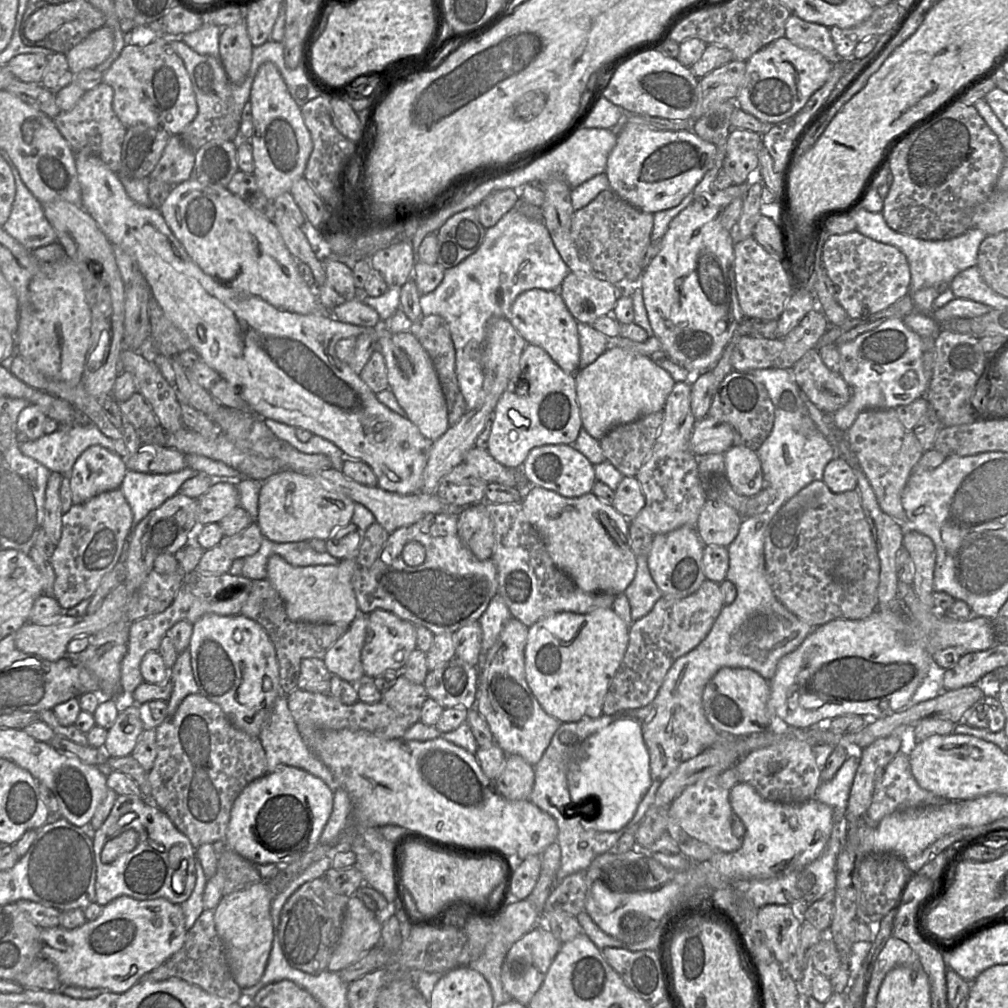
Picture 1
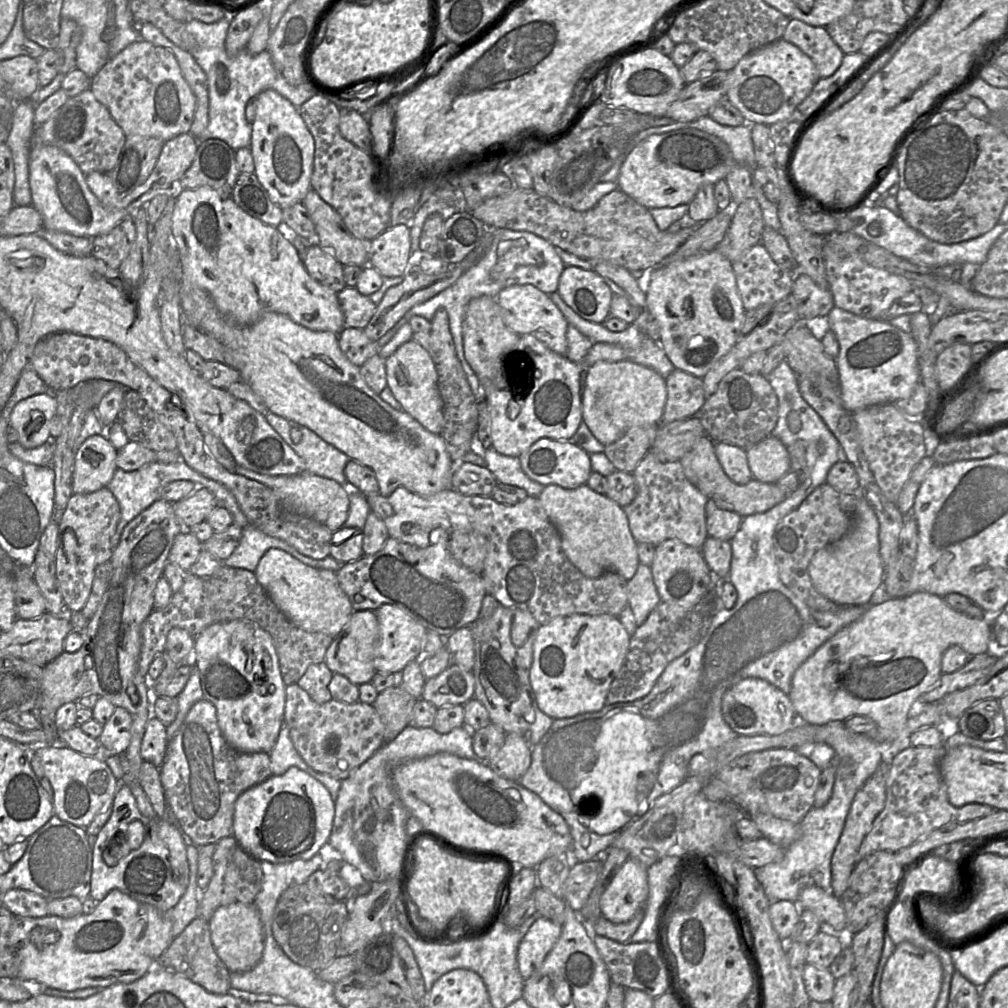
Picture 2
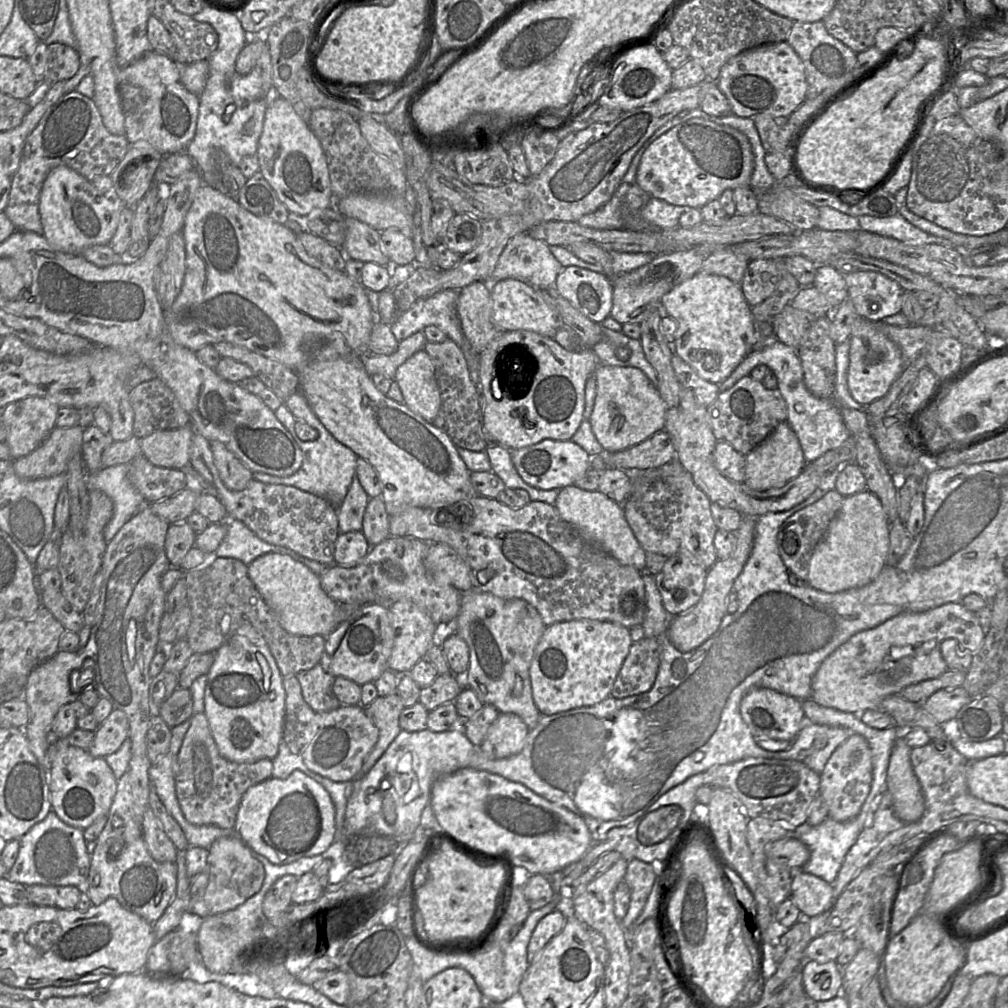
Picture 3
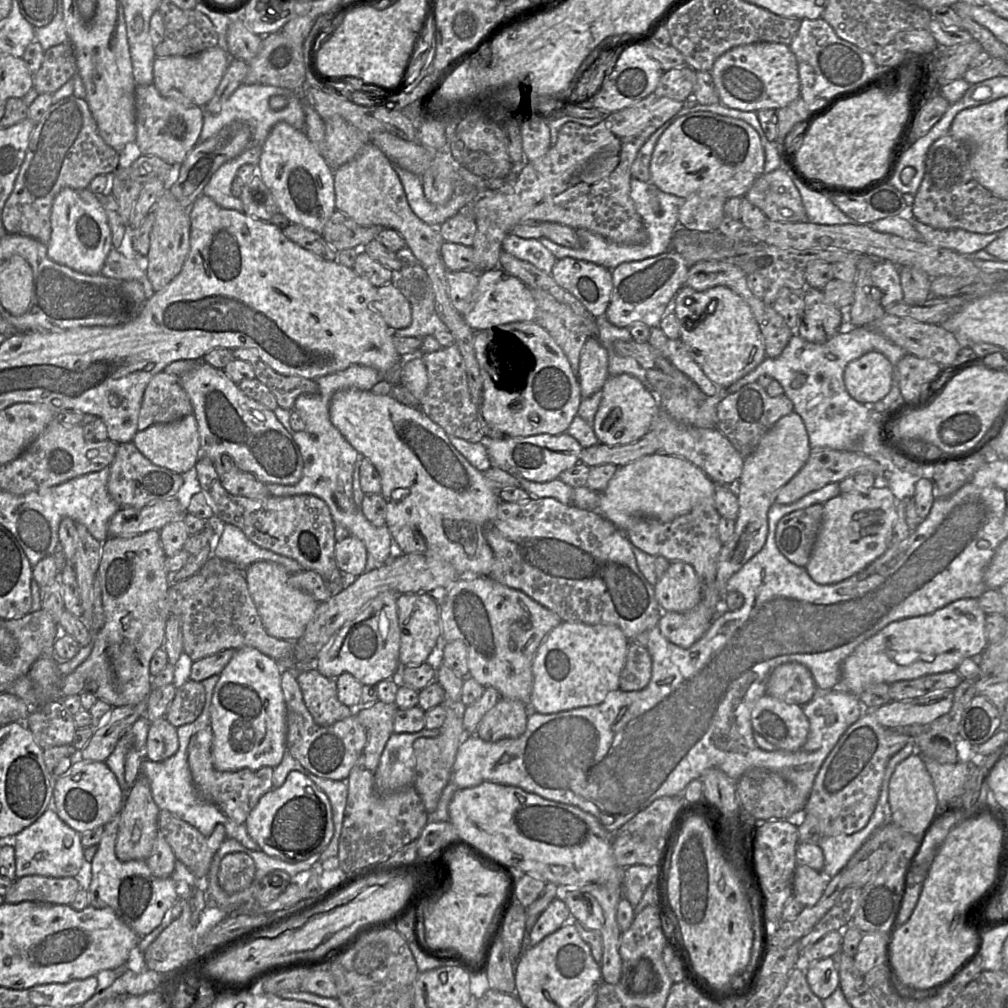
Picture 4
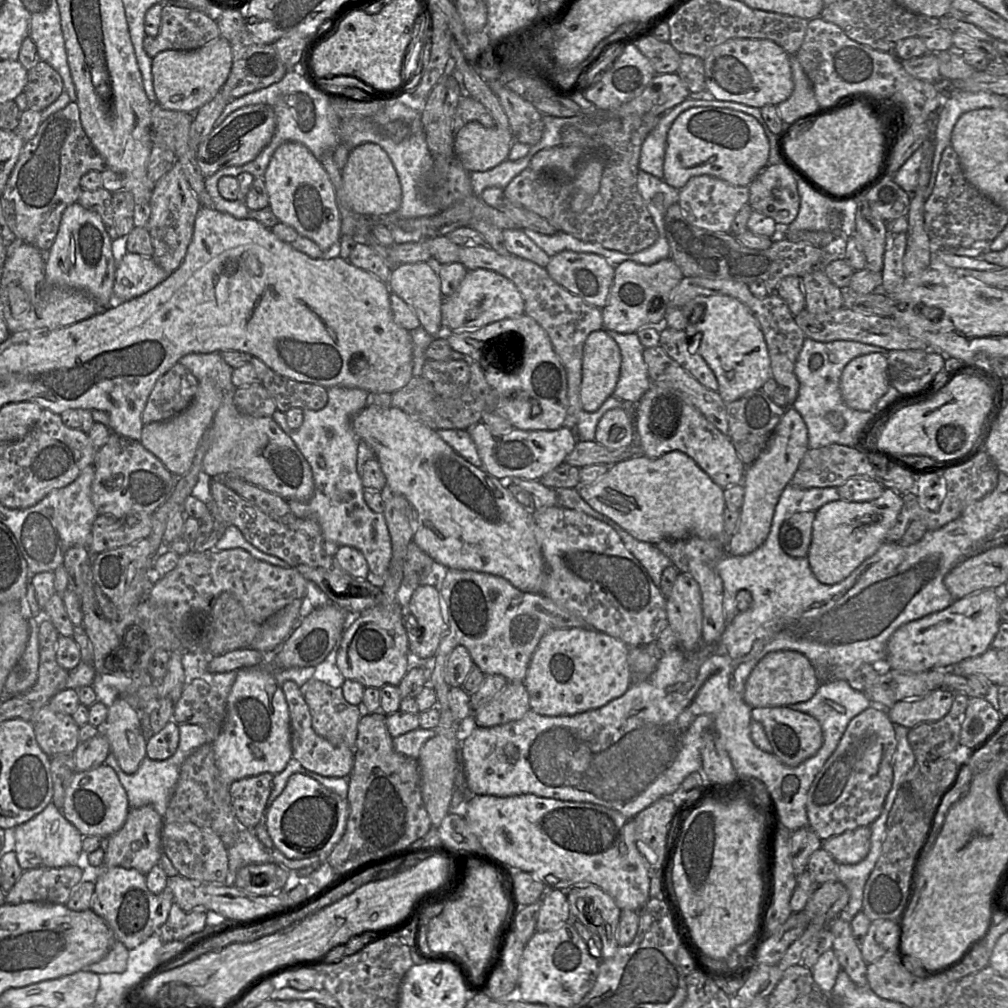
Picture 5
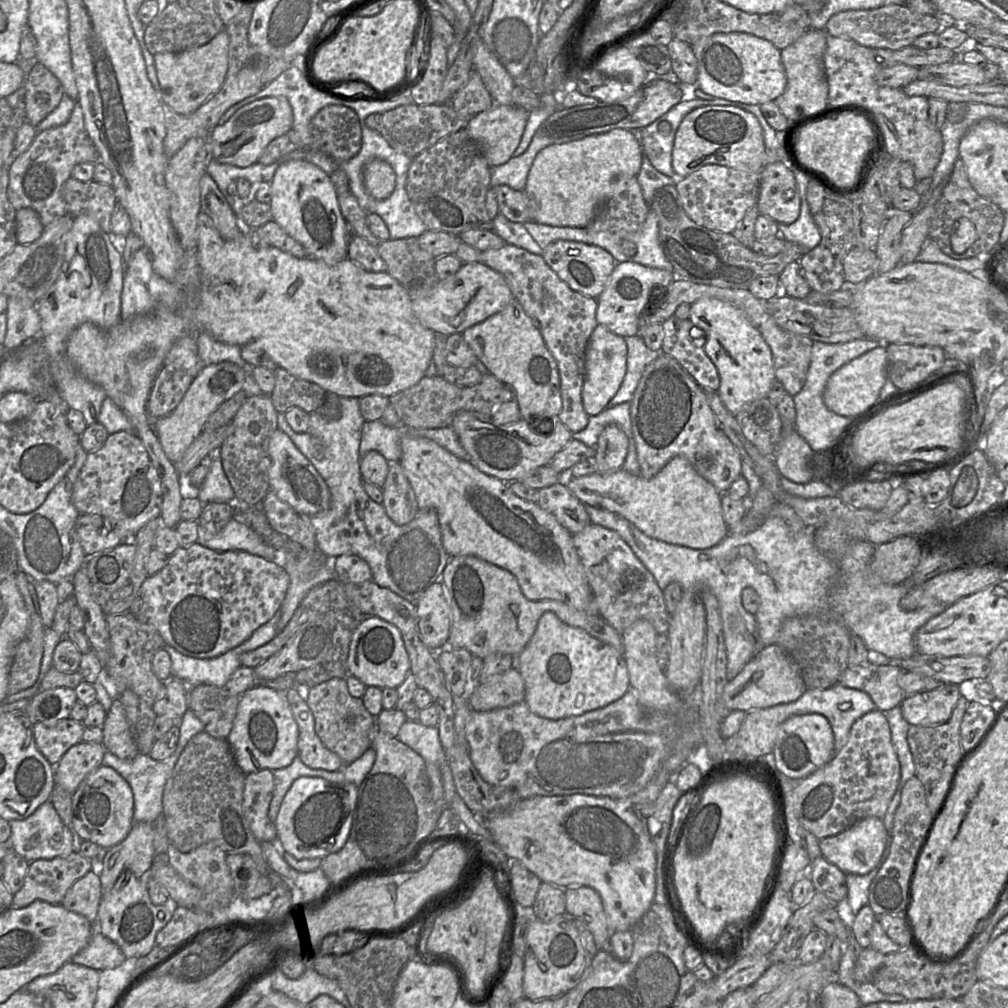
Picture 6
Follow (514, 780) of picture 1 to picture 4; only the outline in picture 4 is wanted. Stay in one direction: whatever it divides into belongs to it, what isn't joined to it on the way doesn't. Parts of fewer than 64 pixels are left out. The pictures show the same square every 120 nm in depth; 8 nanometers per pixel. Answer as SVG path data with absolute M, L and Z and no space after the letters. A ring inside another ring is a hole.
M501 697L484 715L475 735L486 742L518 738L526 730L529 714L524 703Z

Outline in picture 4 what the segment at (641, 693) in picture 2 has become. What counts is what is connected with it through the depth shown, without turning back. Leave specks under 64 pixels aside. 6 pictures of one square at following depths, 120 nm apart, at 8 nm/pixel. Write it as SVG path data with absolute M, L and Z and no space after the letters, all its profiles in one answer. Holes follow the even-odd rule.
M630 643L625 666L620 675L619 689L625 692L644 689L652 676L652 658L647 647Z

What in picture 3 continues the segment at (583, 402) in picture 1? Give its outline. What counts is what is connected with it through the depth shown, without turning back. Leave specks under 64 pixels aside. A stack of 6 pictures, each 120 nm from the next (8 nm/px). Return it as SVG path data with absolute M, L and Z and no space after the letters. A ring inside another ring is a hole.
M599 365L594 372L596 396L589 418L595 438L605 452L617 452L664 430L665 404L647 376L638 368Z

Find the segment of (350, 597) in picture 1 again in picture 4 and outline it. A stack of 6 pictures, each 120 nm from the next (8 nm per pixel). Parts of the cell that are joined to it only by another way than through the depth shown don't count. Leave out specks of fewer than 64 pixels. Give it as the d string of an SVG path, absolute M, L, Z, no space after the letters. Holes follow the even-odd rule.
M258 561L245 569L249 593L266 632L277 639L297 641L311 621L319 603L289 583L291 574L280 564Z

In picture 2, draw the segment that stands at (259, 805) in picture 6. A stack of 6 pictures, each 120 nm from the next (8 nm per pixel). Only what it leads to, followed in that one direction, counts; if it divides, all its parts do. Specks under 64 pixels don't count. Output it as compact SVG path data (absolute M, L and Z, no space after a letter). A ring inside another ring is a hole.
M205 699L197 701L175 736L169 740L165 759L159 767L167 807L176 817L181 831L189 837L190 843L201 847L233 836L236 800L243 792L272 776L270 764L270 756L265 752L244 753L231 747L220 731L214 705Z

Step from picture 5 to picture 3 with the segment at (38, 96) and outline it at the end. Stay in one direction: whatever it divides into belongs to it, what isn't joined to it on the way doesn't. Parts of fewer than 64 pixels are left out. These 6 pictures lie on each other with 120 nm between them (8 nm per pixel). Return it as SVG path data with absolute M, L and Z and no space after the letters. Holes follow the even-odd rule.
M54 42L48 45L44 81L54 84L72 78L81 66L80 55L75 48Z

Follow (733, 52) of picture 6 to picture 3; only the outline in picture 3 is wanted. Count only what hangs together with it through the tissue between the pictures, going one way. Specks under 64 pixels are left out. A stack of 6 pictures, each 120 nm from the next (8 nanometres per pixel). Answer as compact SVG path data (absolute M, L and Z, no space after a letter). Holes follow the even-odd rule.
M787 42L761 45L734 56L722 67L716 83L729 101L732 114L742 118L766 114L774 119L787 119L806 100L808 91L804 64Z

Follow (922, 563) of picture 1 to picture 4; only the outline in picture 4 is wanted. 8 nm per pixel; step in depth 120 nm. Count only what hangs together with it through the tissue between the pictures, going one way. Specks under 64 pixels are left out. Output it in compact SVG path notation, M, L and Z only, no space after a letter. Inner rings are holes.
M963 598L936 610L935 612L891 622L878 633L859 644L843 661L841 681L834 689L847 691L859 698L870 685L891 684L902 680L913 680L929 674L956 671L966 658L978 659L988 645L985 629L986 613L979 607L976 598ZM918 753L906 758L896 767L889 783L889 820L906 832L924 836L938 816L938 801L929 772Z

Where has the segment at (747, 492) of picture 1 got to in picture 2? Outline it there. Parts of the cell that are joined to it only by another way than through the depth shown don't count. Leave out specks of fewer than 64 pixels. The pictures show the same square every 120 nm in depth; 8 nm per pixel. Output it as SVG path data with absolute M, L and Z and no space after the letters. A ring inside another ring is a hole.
M715 443L716 458L727 477L738 485L745 485L752 480L746 451L725 443Z

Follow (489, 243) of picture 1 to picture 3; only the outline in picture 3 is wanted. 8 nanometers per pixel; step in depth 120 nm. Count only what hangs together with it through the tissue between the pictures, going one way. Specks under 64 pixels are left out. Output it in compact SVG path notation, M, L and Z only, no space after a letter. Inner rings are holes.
M519 233L508 241L489 280L484 282L491 285L497 281L512 278L526 282L538 290L546 290L555 287L556 278L562 269L563 266L551 253L549 245L532 238L527 233ZM444 290L416 301L407 311L398 314L390 329L398 342L421 332L426 326L436 326L461 349L464 334L457 314L459 290Z

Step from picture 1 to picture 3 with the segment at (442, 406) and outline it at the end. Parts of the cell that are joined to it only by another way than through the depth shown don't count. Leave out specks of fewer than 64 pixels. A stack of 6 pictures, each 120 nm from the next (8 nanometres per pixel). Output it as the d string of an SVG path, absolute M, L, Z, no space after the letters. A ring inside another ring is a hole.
M422 349L401 364L393 378L404 398L404 404L427 422L437 416L441 398L435 368L427 352Z

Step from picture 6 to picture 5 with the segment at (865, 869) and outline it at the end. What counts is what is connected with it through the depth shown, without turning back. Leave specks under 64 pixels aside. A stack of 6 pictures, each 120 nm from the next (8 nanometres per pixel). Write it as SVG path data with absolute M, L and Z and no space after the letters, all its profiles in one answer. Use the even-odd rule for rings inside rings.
M870 826L858 827L822 841L822 848L839 864L853 865L863 861L871 847Z

